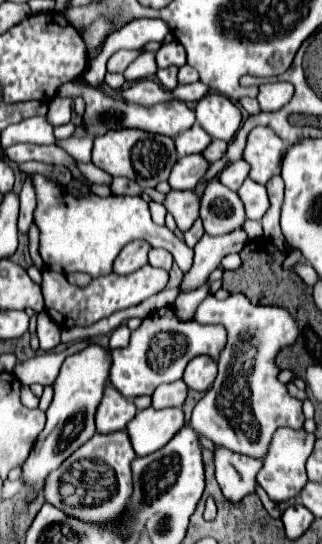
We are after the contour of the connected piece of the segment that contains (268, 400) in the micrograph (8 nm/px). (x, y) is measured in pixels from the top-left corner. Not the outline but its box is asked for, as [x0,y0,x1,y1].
[191,294,305,458]

